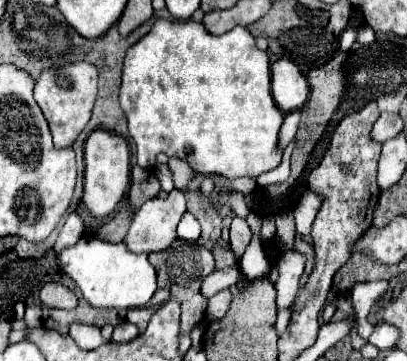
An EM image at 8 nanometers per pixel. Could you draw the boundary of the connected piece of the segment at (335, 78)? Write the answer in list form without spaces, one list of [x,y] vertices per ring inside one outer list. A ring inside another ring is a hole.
[[[338,51],[338,53],[334,55],[334,59],[330,59],[330,63],[326,63],[326,65],[322,65],[322,67],[316,67],[316,69],[312,69],[312,71],[308,73],[310,97],[308,97],[306,105],[302,107],[302,121],[300,121],[300,129],[298,129],[298,133],[296,133],[296,139],[298,139],[298,141],[296,141],[294,153],[292,153],[292,175],[288,177],[288,183],[278,183],[278,185],[266,187],[266,191],[270,193],[270,197],[276,199],[278,195],[282,195],[288,187],[294,185],[294,181],[296,181],[296,179],[300,177],[300,173],[306,169],[306,163],[308,163],[308,159],[310,159],[310,153],[314,151],[316,143],[318,143],[320,137],[324,135],[324,131],[326,131],[330,119],[334,117],[334,113],[336,113],[336,109],[338,109],[338,105],[340,105],[340,101],[342,101],[342,95],[344,95],[344,91],[346,91],[348,81],[346,81],[346,75],[344,75],[344,71],[342,71],[342,65],[344,65],[346,57],[348,57],[348,53]]]

